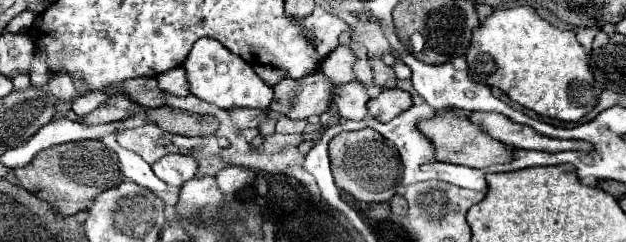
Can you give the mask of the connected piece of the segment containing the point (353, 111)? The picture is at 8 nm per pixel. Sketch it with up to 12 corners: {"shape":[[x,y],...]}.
{"shape":[[358,80],[338,84],[332,102],[346,120],[362,120],[368,100]]}

